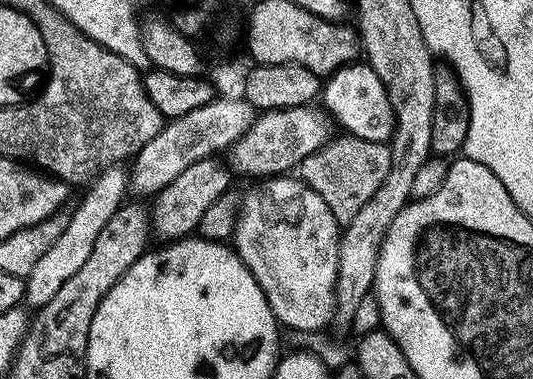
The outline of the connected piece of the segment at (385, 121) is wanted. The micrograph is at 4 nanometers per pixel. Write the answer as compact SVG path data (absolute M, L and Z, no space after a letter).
M368 62L348 63L346 67L328 76L324 80L319 96L324 110L331 116L334 124L342 132L363 137L363 141L379 141L384 143L393 138L393 110L387 97L387 89L383 81L379 81L379 73L369 67Z

